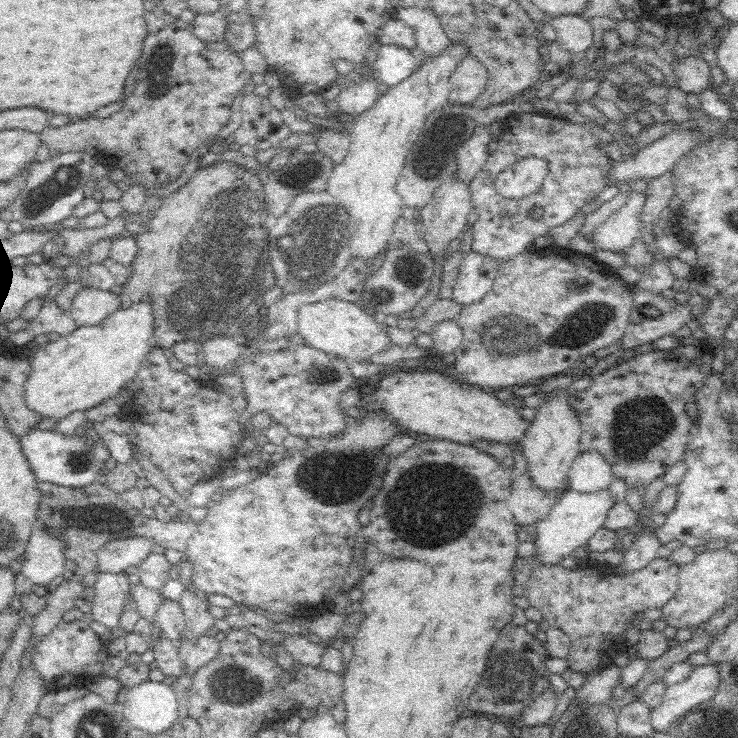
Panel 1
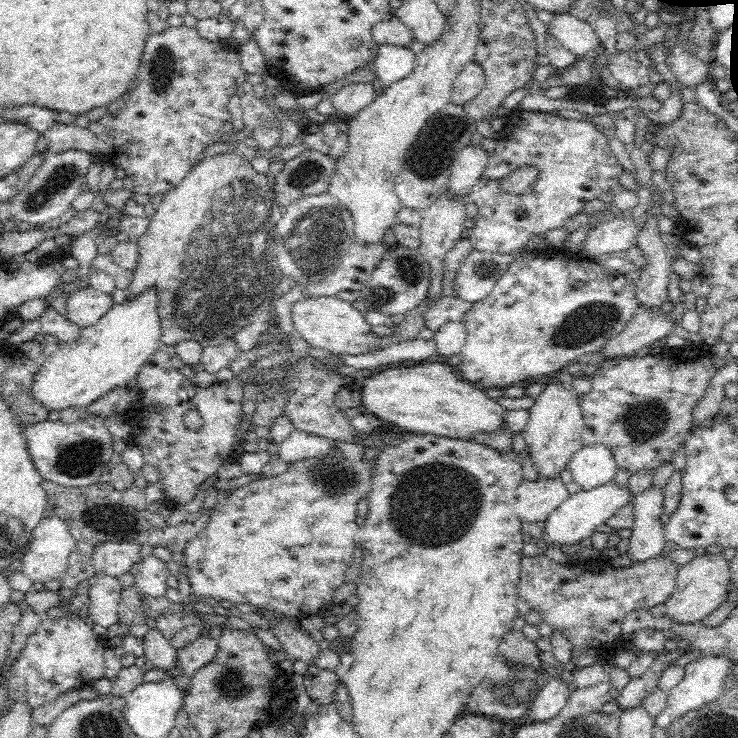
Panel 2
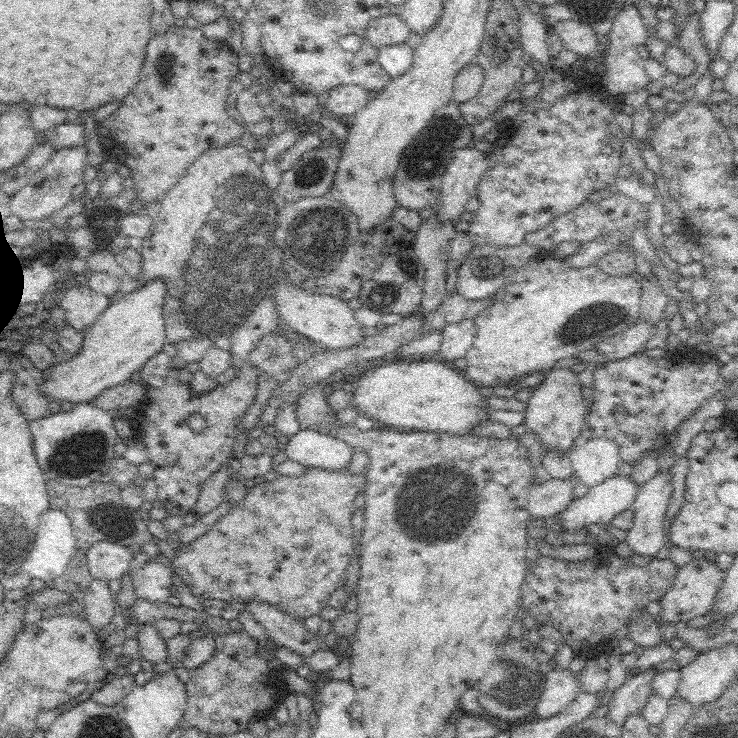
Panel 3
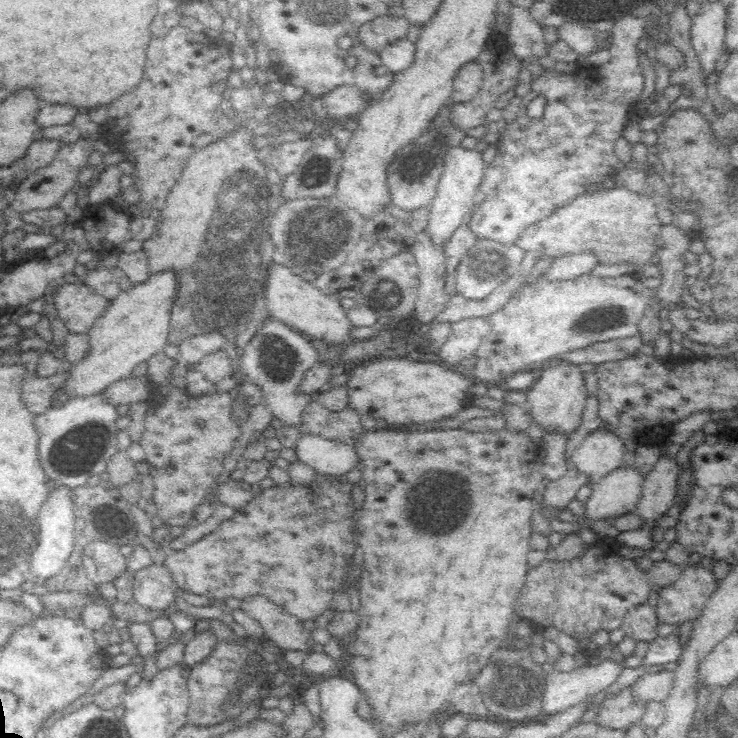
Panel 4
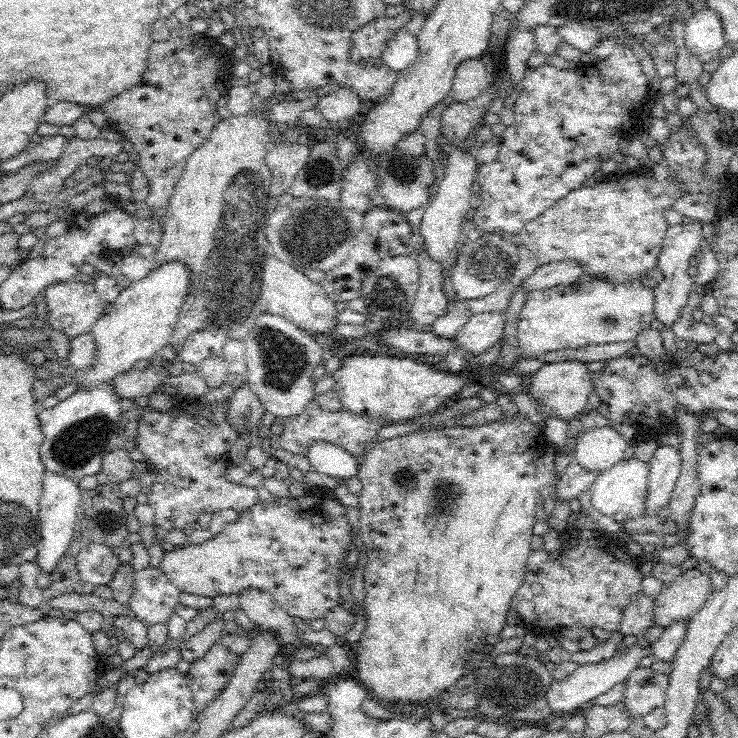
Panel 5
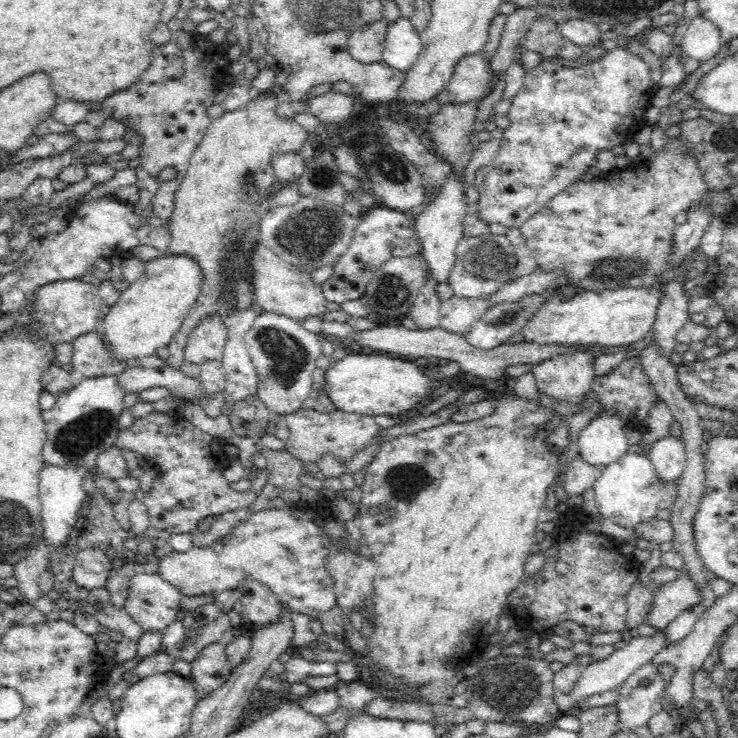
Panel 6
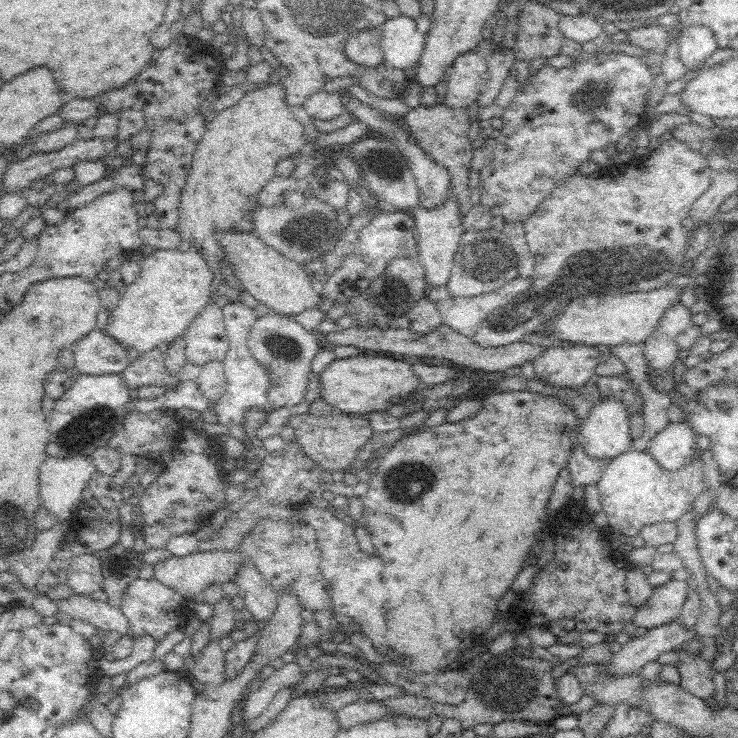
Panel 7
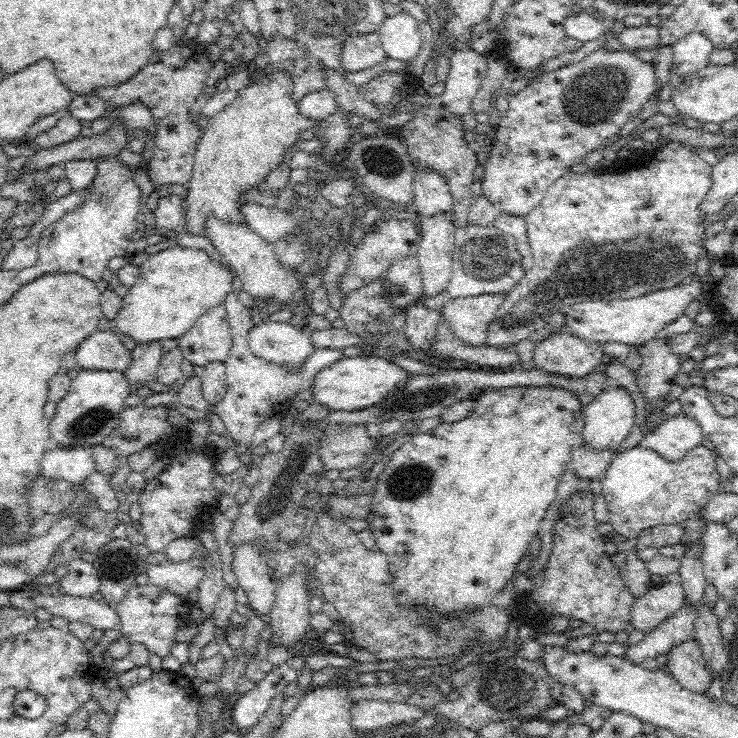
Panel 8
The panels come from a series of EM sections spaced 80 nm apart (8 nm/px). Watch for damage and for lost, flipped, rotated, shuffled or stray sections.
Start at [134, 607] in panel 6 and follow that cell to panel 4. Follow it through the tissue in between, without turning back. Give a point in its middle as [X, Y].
[153, 588]

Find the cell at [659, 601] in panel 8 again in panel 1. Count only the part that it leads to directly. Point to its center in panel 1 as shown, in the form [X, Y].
[705, 587]

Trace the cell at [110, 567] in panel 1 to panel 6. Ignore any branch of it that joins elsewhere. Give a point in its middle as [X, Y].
[91, 569]

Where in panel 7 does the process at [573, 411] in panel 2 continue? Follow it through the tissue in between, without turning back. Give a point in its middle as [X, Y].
[571, 364]

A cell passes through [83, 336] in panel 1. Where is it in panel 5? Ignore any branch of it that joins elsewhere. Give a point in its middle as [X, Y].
[141, 322]

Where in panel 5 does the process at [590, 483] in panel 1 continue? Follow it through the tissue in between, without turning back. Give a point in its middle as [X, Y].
[598, 449]

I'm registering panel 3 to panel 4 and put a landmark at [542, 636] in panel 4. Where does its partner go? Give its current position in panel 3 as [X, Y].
[542, 636]

